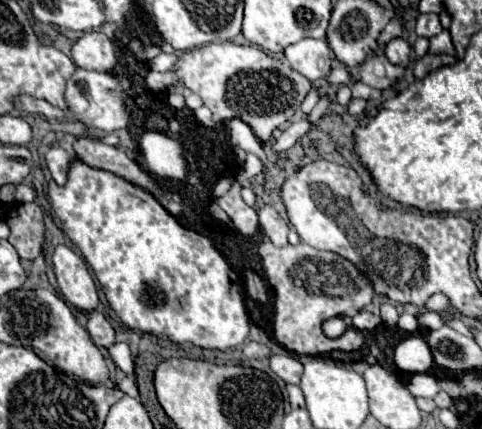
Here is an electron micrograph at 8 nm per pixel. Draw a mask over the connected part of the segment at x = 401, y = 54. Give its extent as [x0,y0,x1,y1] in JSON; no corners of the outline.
[386,38,410,66]

